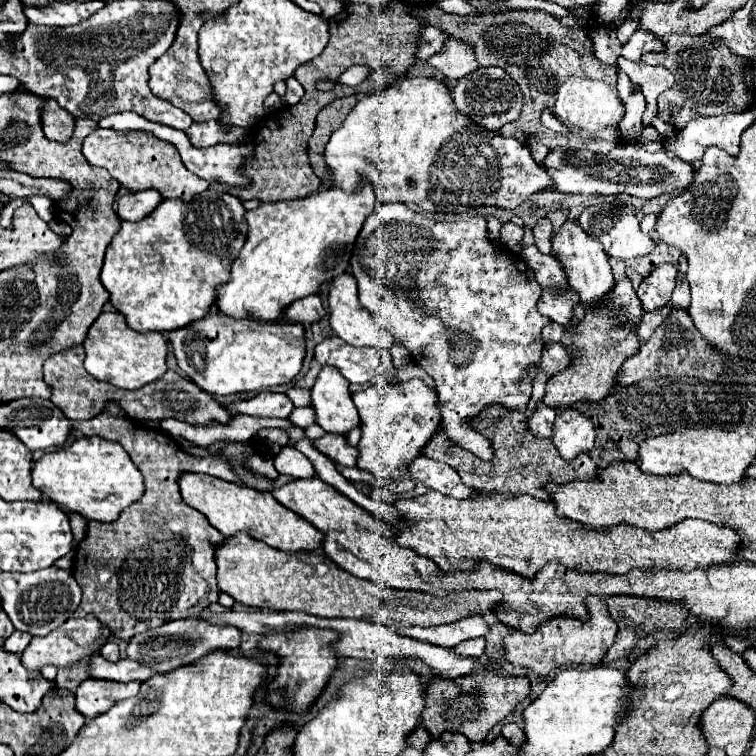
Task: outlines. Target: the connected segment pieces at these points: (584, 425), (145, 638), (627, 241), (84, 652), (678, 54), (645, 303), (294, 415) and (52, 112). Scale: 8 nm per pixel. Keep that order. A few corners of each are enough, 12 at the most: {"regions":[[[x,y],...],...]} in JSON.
{"regions":[[[574,409],[556,417],[552,441],[564,461],[594,449],[590,417]],[[188,617],[132,637],[126,653],[160,673],[214,649],[240,629]],[[618,199],[590,205],[578,221],[608,257],[630,259],[654,249],[634,209]],[[70,617],[20,655],[28,671],[68,669],[98,655],[110,629]],[[704,35],[662,37],[646,53],[676,83],[658,117],[680,131],[694,117],[750,109],[750,61]],[[666,263],[642,279],[636,295],[644,311],[668,305],[676,265]],[[296,407],[288,421],[294,427],[308,427],[314,423],[310,407]],[[46,99],[42,129],[48,139],[66,143],[74,117]]]}

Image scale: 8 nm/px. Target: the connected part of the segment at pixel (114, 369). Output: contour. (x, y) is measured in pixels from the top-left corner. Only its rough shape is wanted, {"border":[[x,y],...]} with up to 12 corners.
{"border":[[120,313],[88,329],[84,369],[140,389],[166,367],[162,333],[136,333]]}

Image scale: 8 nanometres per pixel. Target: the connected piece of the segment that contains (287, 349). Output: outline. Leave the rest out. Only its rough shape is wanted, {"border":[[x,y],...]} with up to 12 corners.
{"border":[[216,309],[168,333],[210,395],[258,393],[302,369],[302,325]]}

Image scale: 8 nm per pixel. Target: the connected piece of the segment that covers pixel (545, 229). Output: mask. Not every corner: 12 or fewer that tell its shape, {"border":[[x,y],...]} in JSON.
{"border":[[538,219],[534,227],[536,247],[544,255],[552,251],[552,223]]}

